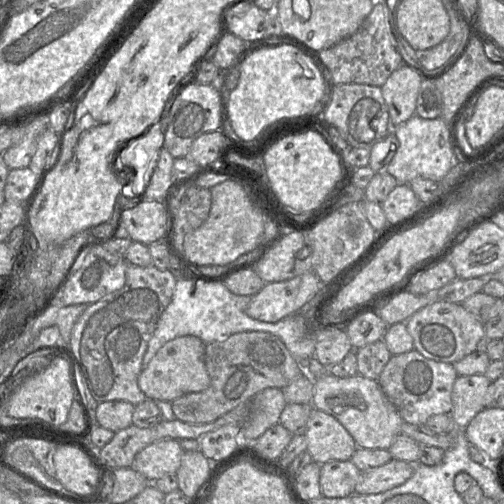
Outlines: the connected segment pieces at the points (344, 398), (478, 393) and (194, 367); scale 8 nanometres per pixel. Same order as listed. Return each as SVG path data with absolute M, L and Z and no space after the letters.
M326 372L314 381L312 406L336 418L361 448L389 449L394 438L401 433L403 419L398 409L384 394L377 380L360 374L341 378Z
M485 375L457 377L452 389L452 410L450 412L456 427L464 429L485 408L485 396L490 384L491 381Z
M193 335L166 342L138 377L138 386L147 399L172 402L182 395L207 389L210 378L205 366L205 347L206 344Z

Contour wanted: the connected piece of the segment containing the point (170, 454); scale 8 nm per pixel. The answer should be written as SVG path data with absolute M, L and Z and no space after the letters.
M162 439L141 450L131 468L142 474L149 483L154 483L165 474L178 471L183 452L178 440Z

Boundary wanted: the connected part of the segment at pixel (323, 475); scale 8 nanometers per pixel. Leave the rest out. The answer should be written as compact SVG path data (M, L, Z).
M328 461L320 468L321 494L328 498L342 498L355 493L362 471L351 461Z

